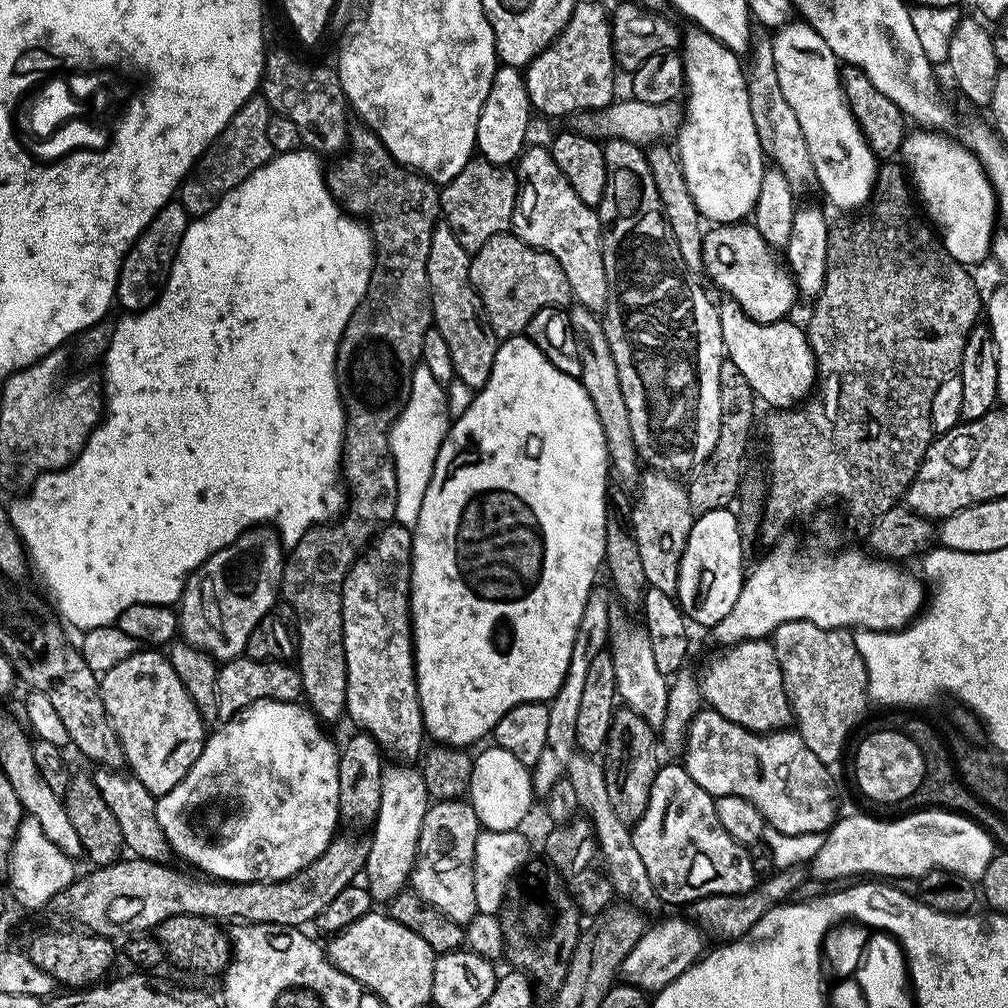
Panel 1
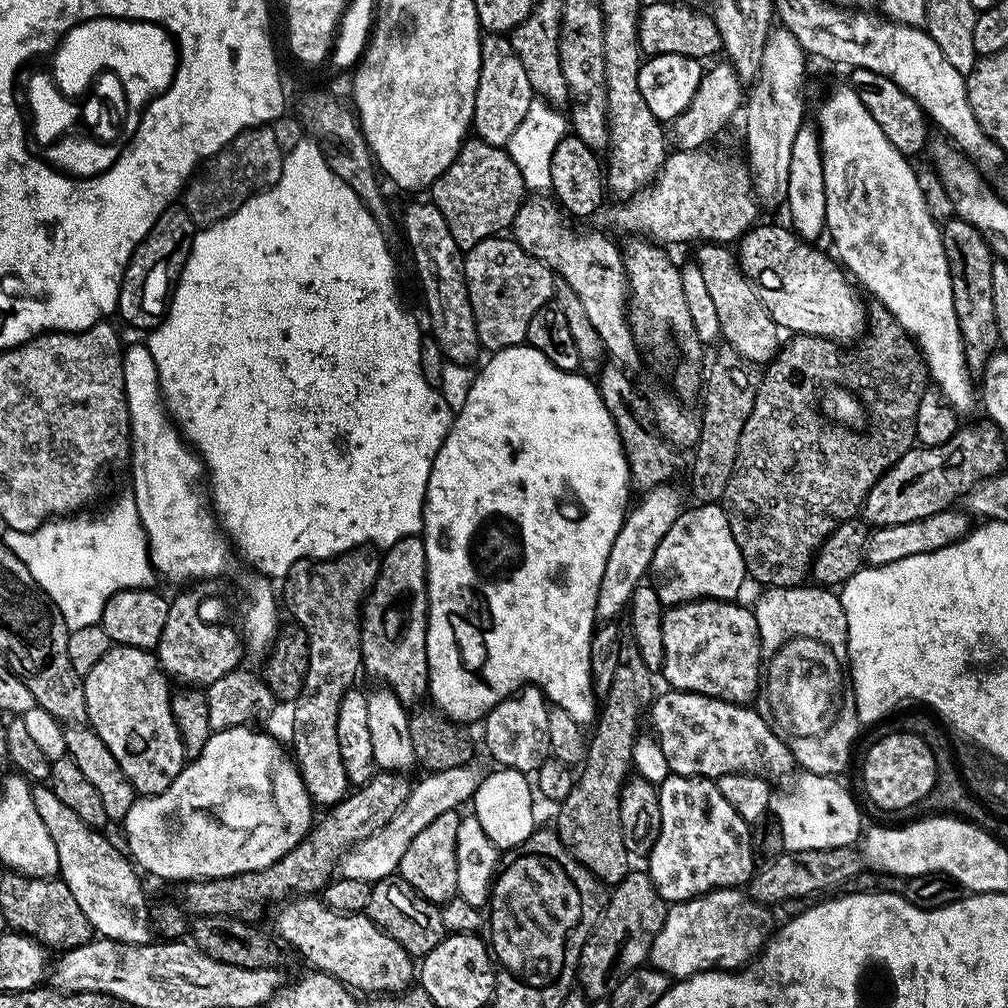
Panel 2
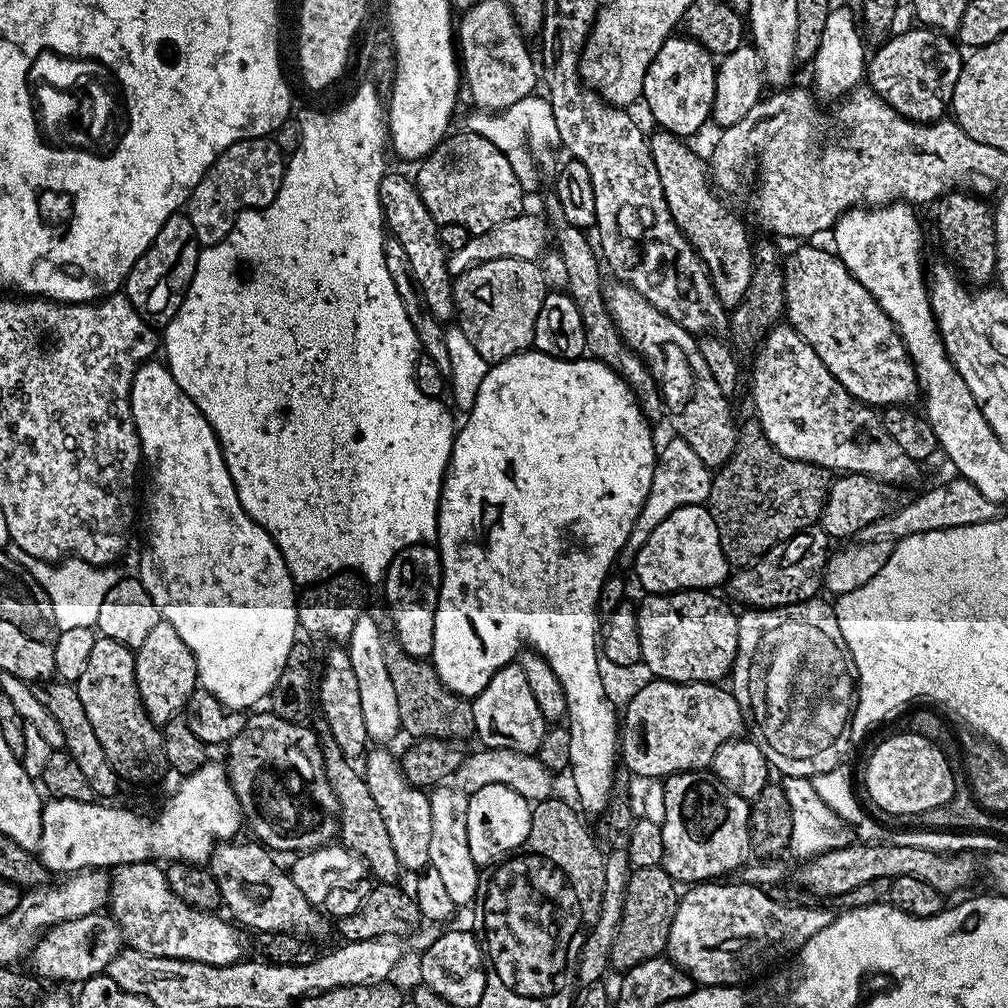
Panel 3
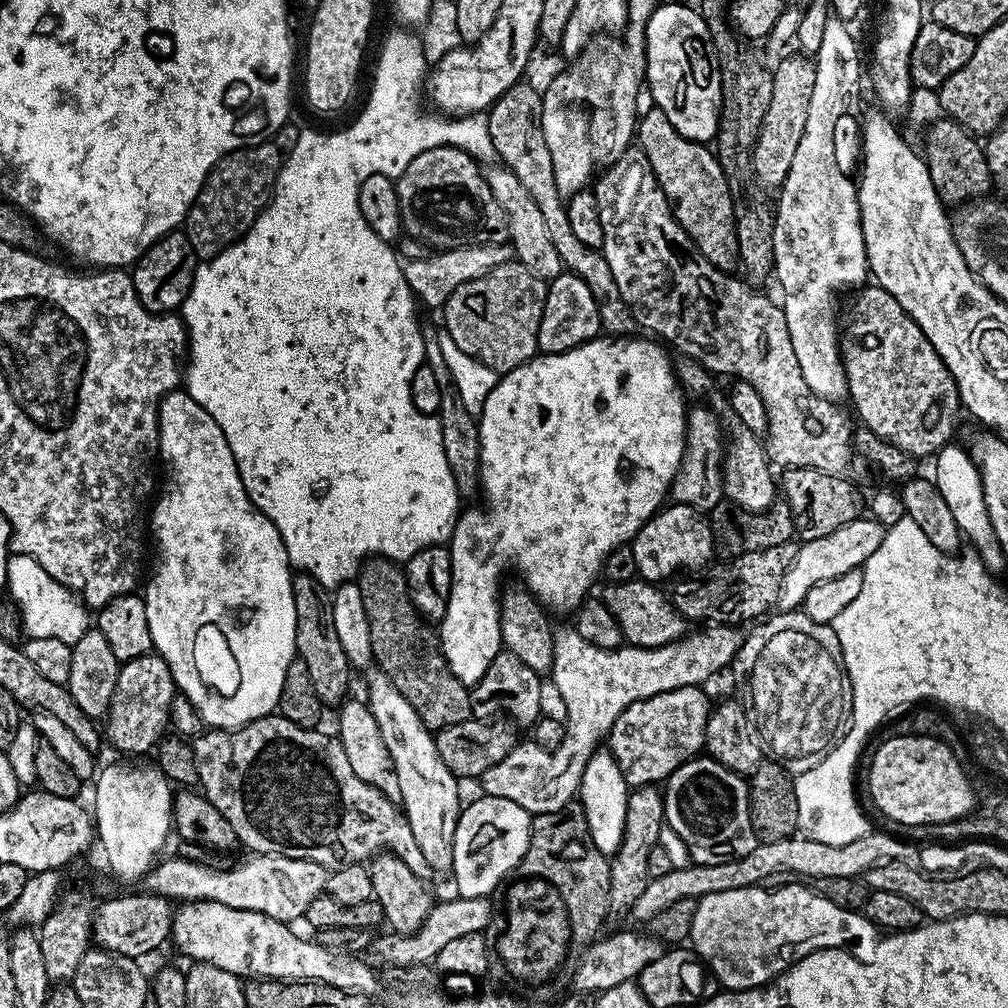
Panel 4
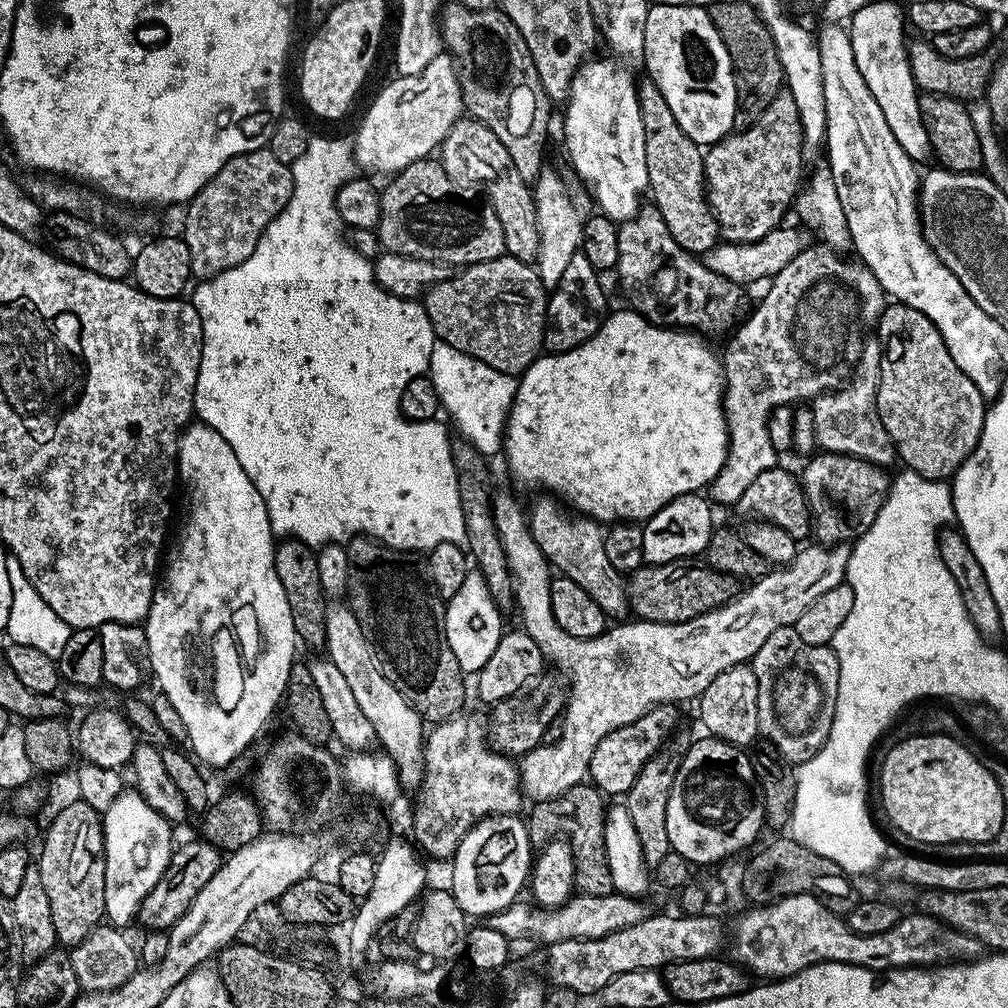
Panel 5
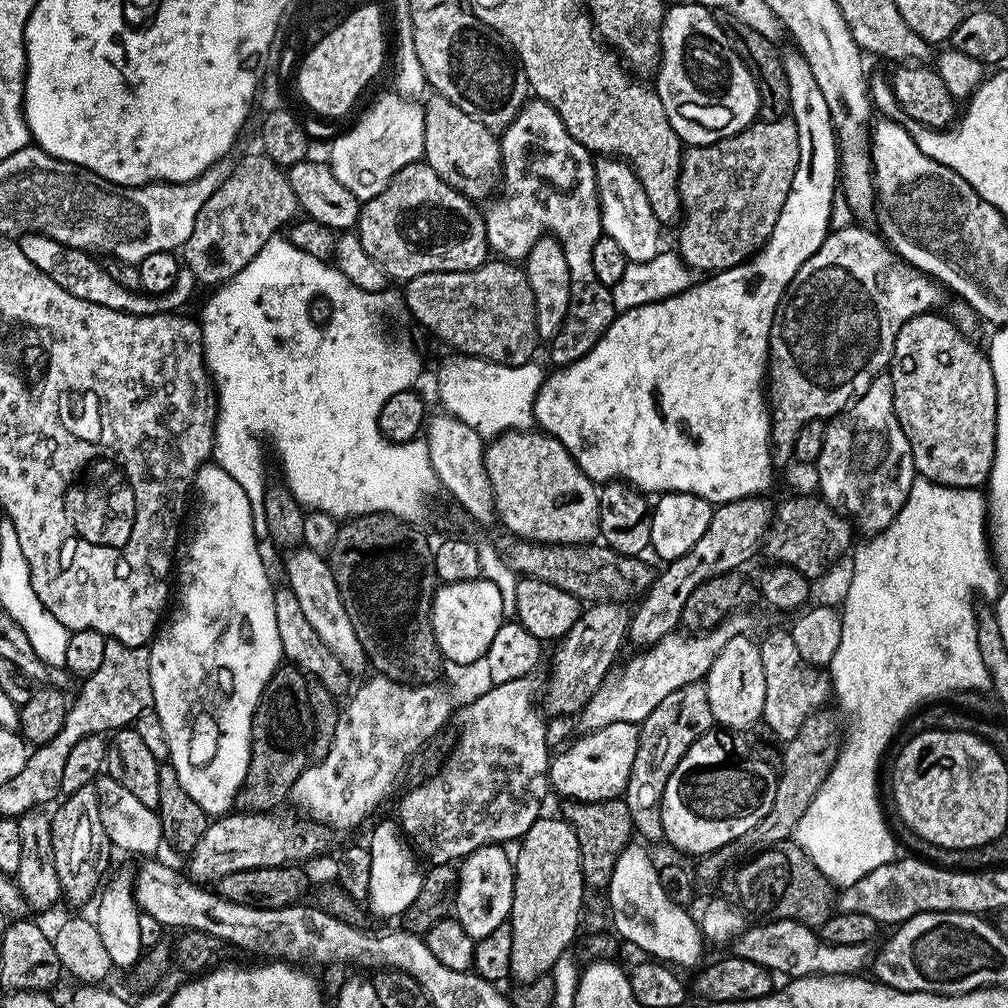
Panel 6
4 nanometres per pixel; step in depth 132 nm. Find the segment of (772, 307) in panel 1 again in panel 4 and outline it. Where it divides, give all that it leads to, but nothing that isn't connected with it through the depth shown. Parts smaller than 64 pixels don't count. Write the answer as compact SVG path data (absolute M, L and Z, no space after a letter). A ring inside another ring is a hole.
M864 286L859 289L860 297L852 308L852 325L842 340L844 373L848 379L848 396L856 403L859 423L869 428L886 442L898 446L915 458L935 457L936 453L953 443L956 423L962 417L960 391L938 350L930 346L930 338L922 334L918 322L902 310L898 298L879 286Z

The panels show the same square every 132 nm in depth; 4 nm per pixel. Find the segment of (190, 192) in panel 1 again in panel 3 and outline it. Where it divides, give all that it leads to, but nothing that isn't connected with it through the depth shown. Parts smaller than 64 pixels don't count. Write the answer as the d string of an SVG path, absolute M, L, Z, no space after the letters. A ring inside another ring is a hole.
M256 136L253 140L234 142L234 146L222 150L222 154L208 167L206 174L202 174L198 186L194 186L186 205L186 214L190 222L194 222L194 234L201 246L216 244L219 240L224 240L232 231L232 221L241 212L247 212L249 208L261 209L270 206L270 202L274 202L282 186L285 167L286 153L276 145L275 139L272 138Z

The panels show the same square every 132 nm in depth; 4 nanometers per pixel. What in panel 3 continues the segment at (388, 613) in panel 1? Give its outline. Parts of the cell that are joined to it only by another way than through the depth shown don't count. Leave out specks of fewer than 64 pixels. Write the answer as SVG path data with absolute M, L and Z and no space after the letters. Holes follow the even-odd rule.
M435 543L411 544L403 548L390 562L386 570L382 587L384 596L392 603L392 628L394 639L400 643L402 650L419 660L431 657L434 646L434 614L440 597L440 579L442 578L442 562L440 561L440 549Z

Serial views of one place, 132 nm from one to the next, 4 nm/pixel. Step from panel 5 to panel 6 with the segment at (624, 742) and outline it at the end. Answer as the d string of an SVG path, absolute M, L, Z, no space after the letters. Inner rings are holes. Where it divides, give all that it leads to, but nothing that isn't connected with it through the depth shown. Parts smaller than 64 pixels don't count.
M610 722L610 726L594 728L580 735L551 757L548 766L551 791L565 796L563 799L568 802L602 802L623 797L634 754L638 754L640 725Z

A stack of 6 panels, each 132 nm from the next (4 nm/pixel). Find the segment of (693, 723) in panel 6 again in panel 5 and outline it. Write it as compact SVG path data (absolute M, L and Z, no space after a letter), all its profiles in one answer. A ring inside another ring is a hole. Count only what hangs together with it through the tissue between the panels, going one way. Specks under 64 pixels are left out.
M679 732L669 736L664 745L649 758L646 766L642 766L642 770L638 770L638 778L634 778L634 786L630 786L630 790L626 794L626 807L630 814L630 822L634 822L634 831L638 834L638 842L641 843L642 858L652 870L655 870L658 862L662 862L662 858L666 858L666 854L672 851L670 834L666 834L666 802L670 802L670 790L674 790L674 778L678 774L678 766L682 766L682 758L688 752L690 743L690 736Z

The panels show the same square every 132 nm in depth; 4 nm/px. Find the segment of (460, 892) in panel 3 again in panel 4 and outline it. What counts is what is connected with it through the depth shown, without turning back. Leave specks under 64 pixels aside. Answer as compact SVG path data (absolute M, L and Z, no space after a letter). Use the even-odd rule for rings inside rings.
M373 671L368 680L368 709L374 714L374 722L378 722L378 730L382 732L382 742L386 742L386 750L390 750L390 758L394 762L394 770L398 774L400 787L399 803L404 816L408 819L411 833L432 867L433 873L451 873L454 858L454 830L458 826L458 818L462 811L458 777L438 758L436 741L433 733L418 718L414 706L398 694L394 682L382 671Z

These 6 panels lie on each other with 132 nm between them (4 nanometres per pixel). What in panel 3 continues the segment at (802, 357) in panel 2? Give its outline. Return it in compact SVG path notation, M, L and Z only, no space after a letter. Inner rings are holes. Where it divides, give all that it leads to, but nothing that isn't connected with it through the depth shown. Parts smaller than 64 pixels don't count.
M749 418L739 425L734 454L712 477L706 507L718 526L729 561L748 566L774 546L813 527L824 510L829 487L825 469L780 454L766 438L760 421Z

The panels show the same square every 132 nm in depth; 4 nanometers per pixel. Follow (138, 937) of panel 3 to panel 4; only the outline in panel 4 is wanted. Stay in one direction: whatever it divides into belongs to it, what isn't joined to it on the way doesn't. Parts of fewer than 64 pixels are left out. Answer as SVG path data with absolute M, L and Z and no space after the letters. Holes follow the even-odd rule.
M189 900L175 909L170 940L182 955L189 956L189 961L213 964L241 978L317 980L346 992L361 992L369 998L381 991L377 969L372 969L364 958L350 952L335 952L312 938L303 940L288 928L291 927L285 921L254 910L238 910L222 906L222 902Z

